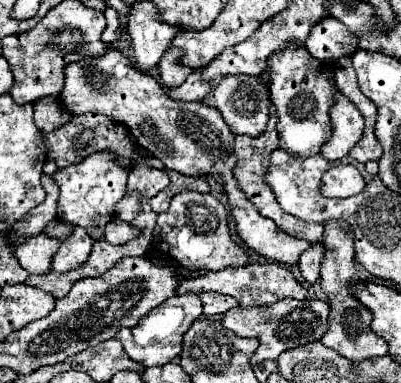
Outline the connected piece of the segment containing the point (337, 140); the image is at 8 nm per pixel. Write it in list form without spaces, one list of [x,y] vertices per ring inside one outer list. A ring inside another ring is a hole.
[[[341,92],[335,96],[335,106],[329,110],[329,116],[333,134],[323,146],[321,154],[333,162],[347,156],[349,150],[359,142],[363,134],[363,116]]]

